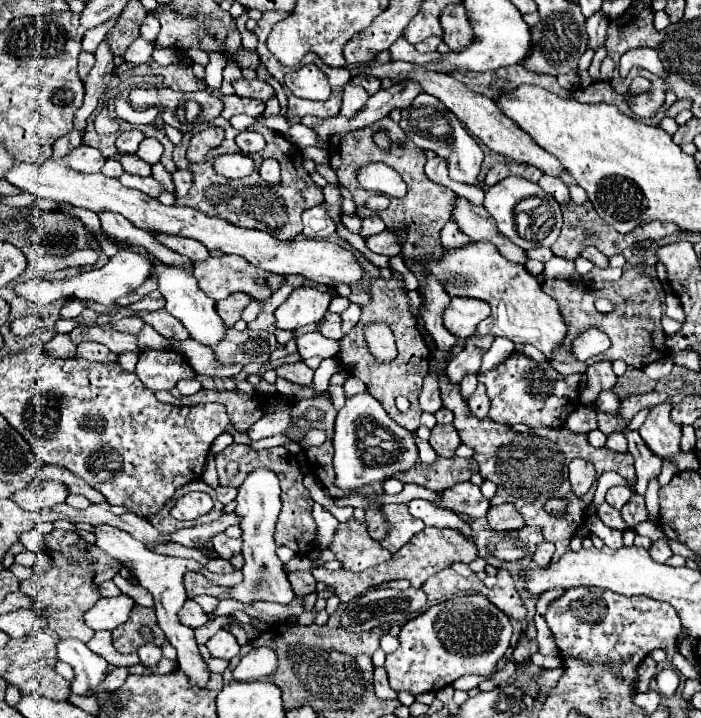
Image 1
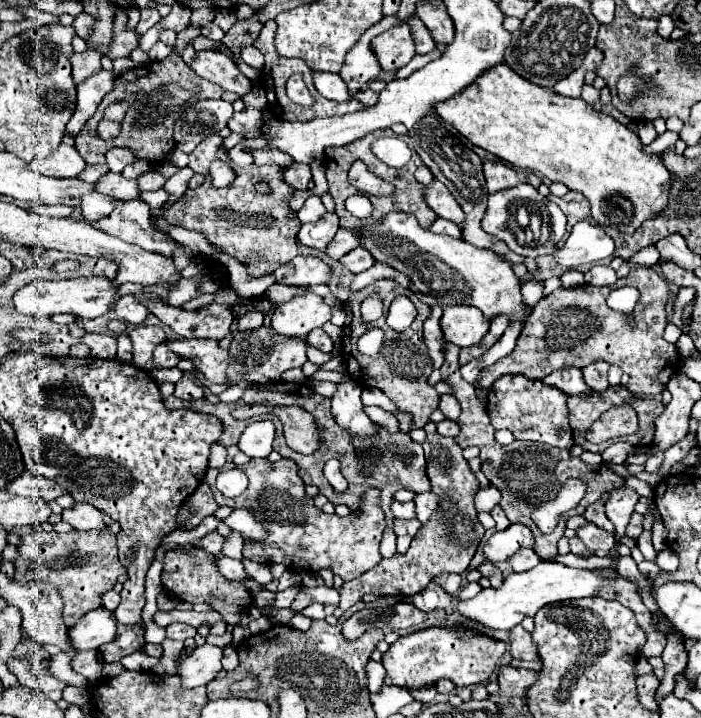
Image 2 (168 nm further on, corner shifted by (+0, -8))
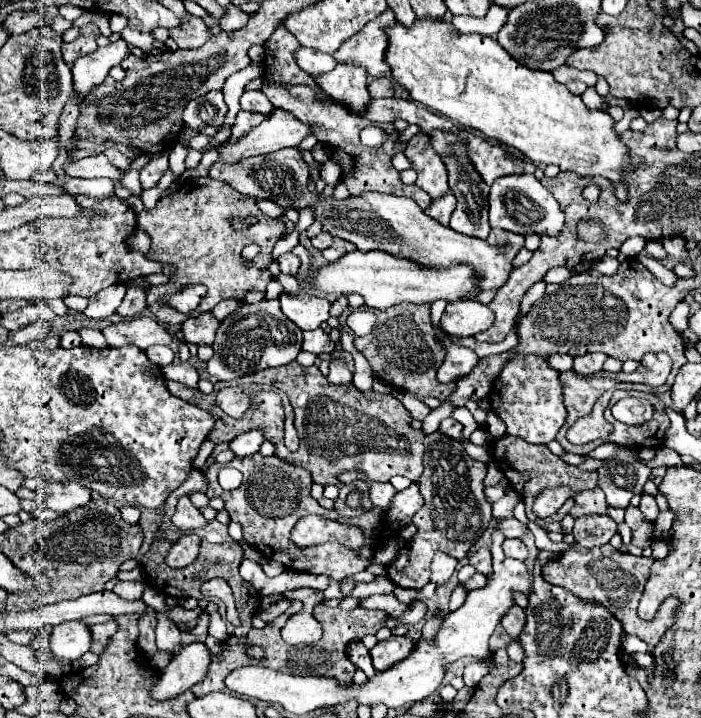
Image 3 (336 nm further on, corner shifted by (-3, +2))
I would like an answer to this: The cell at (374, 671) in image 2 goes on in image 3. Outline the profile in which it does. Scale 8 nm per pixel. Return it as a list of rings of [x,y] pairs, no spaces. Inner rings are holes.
[[[361,641],[349,643],[349,647],[347,647],[347,657],[349,657],[367,677],[371,677],[371,675],[375,673],[375,669],[373,669],[373,659],[369,657],[369,649],[367,649]]]

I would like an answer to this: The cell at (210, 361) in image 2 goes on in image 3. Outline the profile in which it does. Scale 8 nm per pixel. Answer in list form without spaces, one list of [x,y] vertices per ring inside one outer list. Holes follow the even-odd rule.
[[[147,317],[109,325],[103,329],[103,335],[107,337],[109,347],[137,345],[139,349],[147,349],[151,345],[173,345],[173,335],[155,319]]]

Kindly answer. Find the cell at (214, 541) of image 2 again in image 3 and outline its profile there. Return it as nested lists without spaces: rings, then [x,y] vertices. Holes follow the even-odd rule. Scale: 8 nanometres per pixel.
[[[181,497],[179,505],[177,505],[177,513],[173,515],[173,523],[185,531],[193,531],[193,529],[201,529],[205,527],[209,521],[203,517],[203,513],[191,503],[189,497]]]

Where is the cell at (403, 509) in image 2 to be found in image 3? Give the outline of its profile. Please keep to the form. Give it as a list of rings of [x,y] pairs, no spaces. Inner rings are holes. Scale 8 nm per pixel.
[[[373,483],[369,485],[369,489],[371,489],[371,501],[381,509],[389,509],[393,497],[397,495],[391,483]]]

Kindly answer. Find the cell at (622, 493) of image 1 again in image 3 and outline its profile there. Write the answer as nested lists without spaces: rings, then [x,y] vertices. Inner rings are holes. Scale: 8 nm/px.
[[[619,451],[615,457],[605,461],[599,471],[599,487],[607,495],[611,507],[627,507],[633,495],[641,493],[643,485],[651,477],[651,469],[633,459],[631,453]]]

